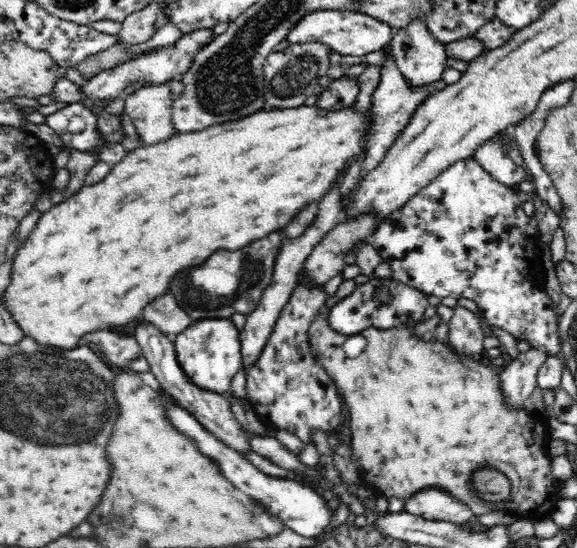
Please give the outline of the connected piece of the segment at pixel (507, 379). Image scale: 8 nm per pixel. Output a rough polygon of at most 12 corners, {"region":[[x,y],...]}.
{"region":[[533,345],[499,370],[503,396],[525,407],[550,357]]}

